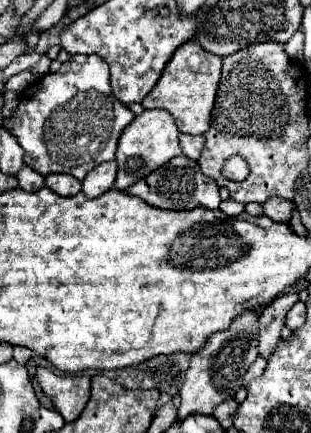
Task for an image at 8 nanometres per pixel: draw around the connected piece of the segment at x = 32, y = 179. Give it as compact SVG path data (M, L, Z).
M22 166L20 172L16 174L16 178L20 182L20 188L24 188L24 190L32 190L34 192L34 190L40 190L44 186L44 176L40 176L38 172L34 172L28 166Z

